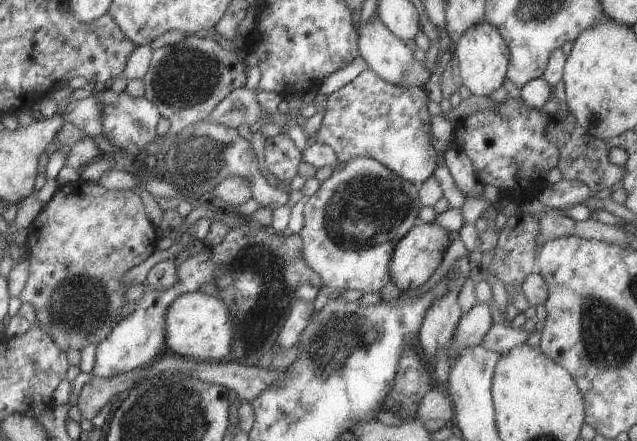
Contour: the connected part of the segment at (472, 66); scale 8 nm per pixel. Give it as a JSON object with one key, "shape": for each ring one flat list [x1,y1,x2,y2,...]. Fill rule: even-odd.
{"shape":[[483,19,466,28,458,36,456,44,453,44,451,49,454,63,459,67,457,80,469,89,470,94,487,96,502,85,508,65,508,46,495,26,489,21]]}

